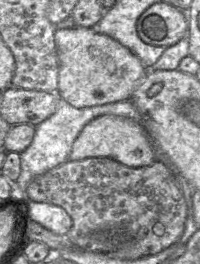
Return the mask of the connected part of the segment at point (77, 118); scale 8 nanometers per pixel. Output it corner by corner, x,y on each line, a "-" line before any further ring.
59,98
56,112
35,127
35,135
32,143
20,154
21,172
17,179
20,189
25,192
29,182
34,177
44,174
68,161
73,143
82,129
90,121
102,115
122,116
141,123
141,115
131,100
92,107
75,108
63,98

